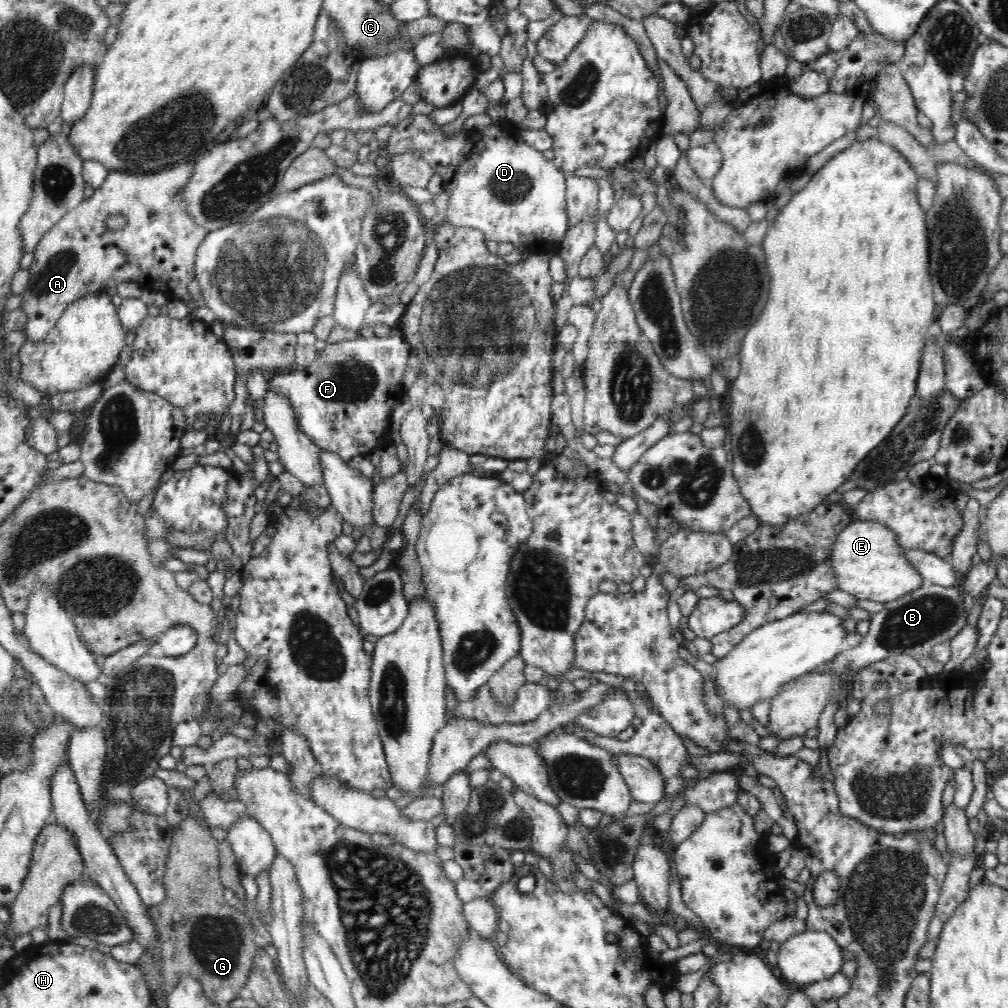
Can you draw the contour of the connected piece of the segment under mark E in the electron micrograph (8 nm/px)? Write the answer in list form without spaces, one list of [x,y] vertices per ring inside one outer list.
[[[872,520],[852,521],[834,540],[830,563],[836,575],[836,589],[853,594],[855,598],[888,602],[896,600],[922,586],[922,575],[902,555],[896,533],[882,523]]]

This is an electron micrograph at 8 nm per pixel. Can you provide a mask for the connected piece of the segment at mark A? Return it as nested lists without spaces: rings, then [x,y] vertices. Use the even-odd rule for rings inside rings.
[[[186,162],[186,164],[180,164],[176,168],[165,169],[156,173],[147,174],[126,174],[118,171],[110,171],[106,181],[102,183],[98,188],[94,189],[94,195],[90,196],[87,200],[84,200],[81,204],[78,204],[77,208],[70,210],[64,217],[62,217],[40,240],[36,245],[34,258],[32,265],[27,269],[30,271],[30,280],[25,291],[21,294],[23,303],[21,304],[24,314],[28,316],[26,325],[23,326],[23,332],[27,336],[28,341],[38,342],[41,341],[51,328],[58,322],[60,315],[66,310],[66,307],[76,300],[81,299],[85,295],[98,293],[104,291],[105,288],[111,286],[118,286],[126,282],[134,282],[143,291],[158,291],[166,295],[168,300],[178,299],[189,307],[192,295],[188,292],[188,284],[195,280],[196,274],[196,253],[200,243],[204,240],[204,237],[209,233],[202,228],[199,224],[194,222],[194,219],[188,215],[188,205],[184,203],[184,199],[180,197],[180,189],[186,186],[187,182],[195,174],[195,170],[192,170],[192,162]],[[114,214],[124,215],[126,217],[126,226],[120,228],[120,230],[108,230],[105,220]]]

